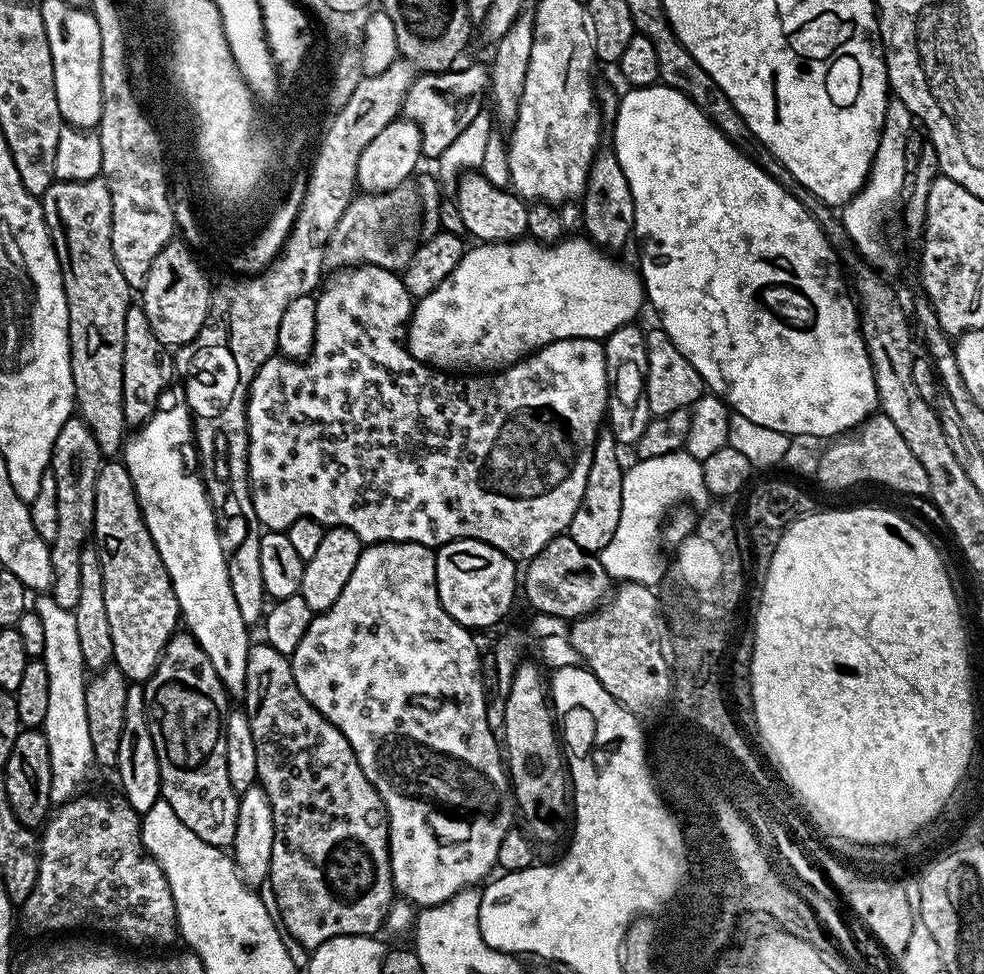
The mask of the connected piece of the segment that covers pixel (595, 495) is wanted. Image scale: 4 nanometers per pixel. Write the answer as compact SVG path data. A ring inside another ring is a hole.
M601 430L594 446L594 458L590 462L590 474L586 474L586 490L582 494L582 502L578 502L578 510L574 510L574 518L568 523L567 535L582 546L582 550L598 554L614 538L614 530L618 530L618 518L622 518L622 478L625 465L620 464L621 449L616 443L616 436L611 430Z

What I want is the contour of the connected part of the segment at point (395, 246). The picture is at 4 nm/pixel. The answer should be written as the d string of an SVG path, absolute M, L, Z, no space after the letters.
M411 183L400 184L394 190L357 195L346 206L330 242L326 246L325 261L332 266L369 264L394 273L408 267L422 240L420 193Z

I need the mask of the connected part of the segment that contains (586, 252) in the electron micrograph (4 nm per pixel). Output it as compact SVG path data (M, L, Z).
M531 238L510 240L503 244L477 243L469 247L463 258L454 266L450 274L430 294L419 297L412 309L412 319L408 321L406 329L406 347L408 353L418 362L427 364L428 367L449 374L495 374L505 368L511 368L519 360L537 352L539 348L545 348L547 344L553 344L555 340L569 340L570 338L586 338L587 340L603 341L614 330L633 323L640 312L640 307L645 307L646 293L644 281L641 280L639 271L635 267L627 268L620 260L615 260L615 255L609 254L605 249L592 243L587 238L565 238L556 244L539 244Z

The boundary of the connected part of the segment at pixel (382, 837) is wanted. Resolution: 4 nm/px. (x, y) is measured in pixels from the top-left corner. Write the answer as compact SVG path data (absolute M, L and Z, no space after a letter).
M267 642L253 643L246 658L246 686L242 697L243 707L248 713L250 734L254 734L254 754L258 758L258 787L264 791L264 797L270 802L270 810L274 816L274 850L270 854L270 870L267 882L272 887L277 900L277 917L283 931L292 936L304 948L313 950L322 946L328 939L346 935L364 935L375 937L383 929L388 908L394 902L392 887L392 871L390 870L390 854L388 853L388 811L370 778L362 774L362 766L358 766L358 758L346 742L346 738L327 718L320 713L296 688L292 662L287 655L281 655Z

